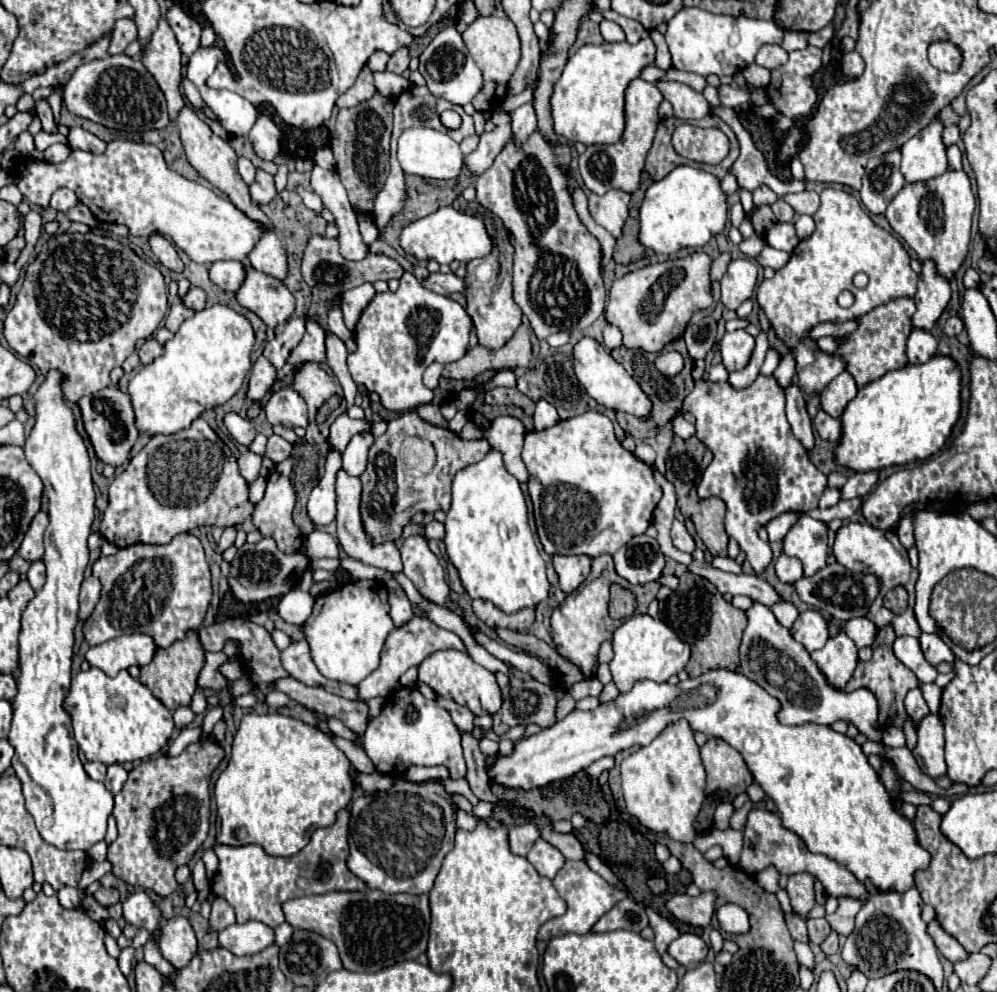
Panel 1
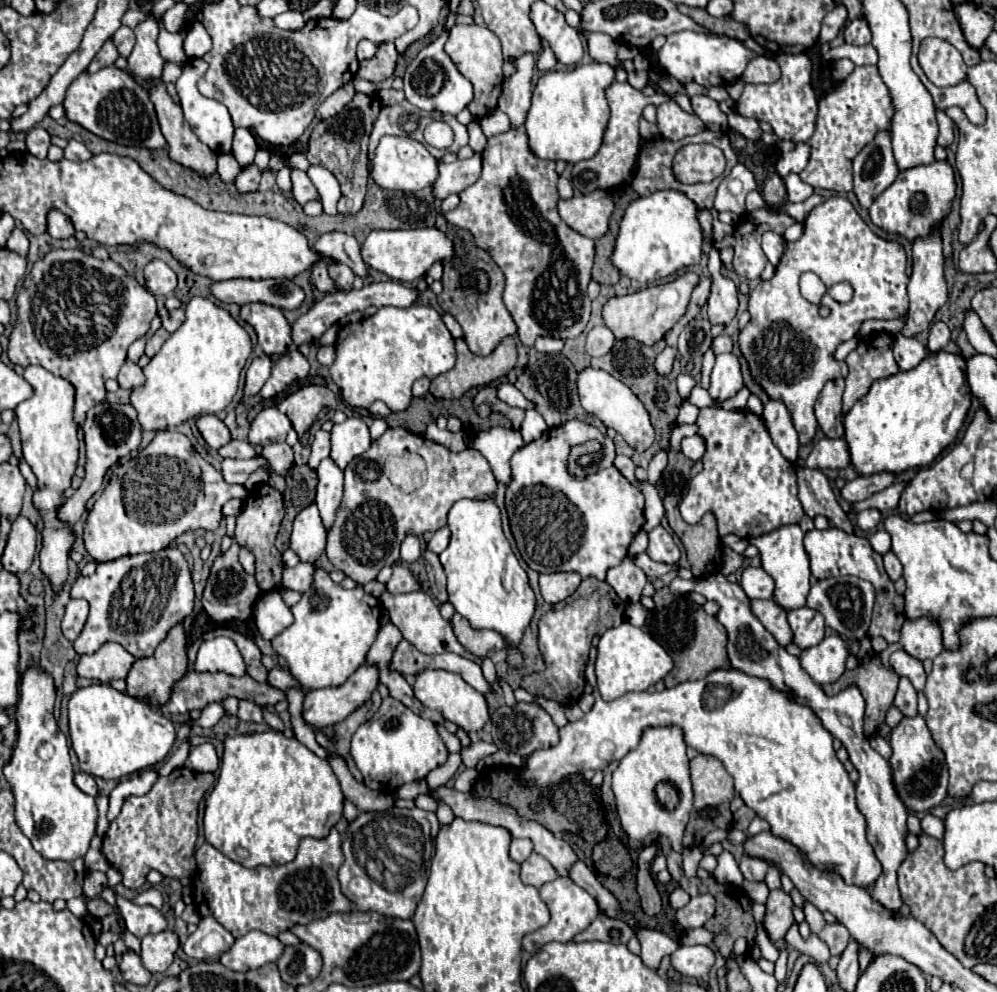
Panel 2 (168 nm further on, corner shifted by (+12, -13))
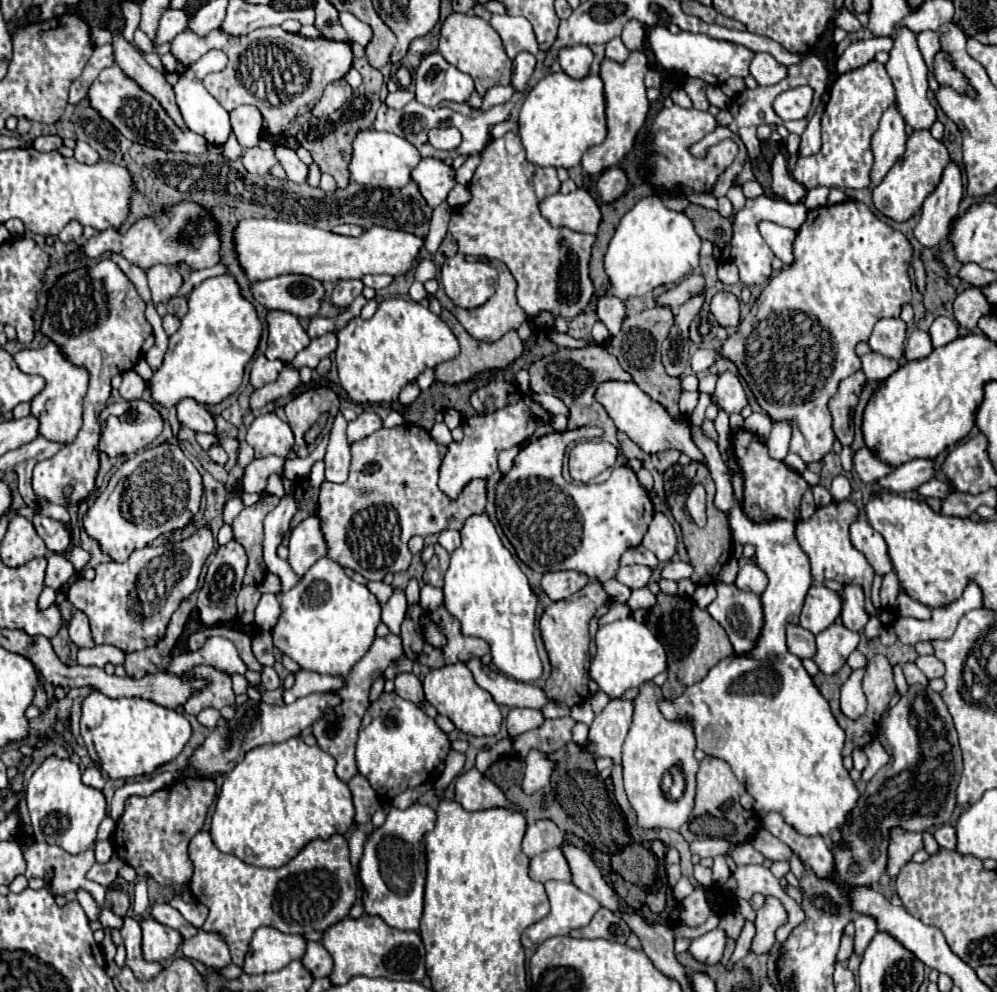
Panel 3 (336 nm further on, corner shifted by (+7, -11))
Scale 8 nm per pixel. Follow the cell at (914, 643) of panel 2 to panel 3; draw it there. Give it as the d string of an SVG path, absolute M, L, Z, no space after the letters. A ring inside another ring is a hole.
M969 584L963 596L947 606L933 608L929 620L913 620L913 618L897 618L895 634L903 644L917 646L919 642L933 642L933 640L949 640L953 636L957 622L963 618L965 612L973 608L981 608L981 590L975 584Z

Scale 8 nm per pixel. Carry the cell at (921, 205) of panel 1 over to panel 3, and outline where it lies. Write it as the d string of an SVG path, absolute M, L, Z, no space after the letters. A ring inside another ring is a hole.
M927 130L913 132L909 136L903 158L887 172L883 182L873 190L875 208L895 222L907 222L921 210L925 196L929 196L933 188L937 188L937 184L941 182L941 172L947 168L949 162L951 162L951 156L943 146L943 142L935 140Z

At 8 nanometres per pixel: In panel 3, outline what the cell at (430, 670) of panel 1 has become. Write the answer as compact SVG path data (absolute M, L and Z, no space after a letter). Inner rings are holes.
M451 664L451 666L431 670L423 680L423 690L425 690L425 700L431 706L435 706L439 714L449 716L451 722L465 734L495 736L499 732L503 720L501 710L491 698L491 694L475 684L473 674L465 664Z

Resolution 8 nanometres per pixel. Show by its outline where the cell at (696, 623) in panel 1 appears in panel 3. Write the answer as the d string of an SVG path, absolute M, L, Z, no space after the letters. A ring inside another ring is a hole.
M659 592L657 604L649 610L645 622L649 630L655 634L655 638L663 644L669 658L669 678L661 688L663 696L669 700L683 692L683 688L701 682L715 664L733 654L733 646L721 624L717 624L707 610L701 610L687 596L669 596Z

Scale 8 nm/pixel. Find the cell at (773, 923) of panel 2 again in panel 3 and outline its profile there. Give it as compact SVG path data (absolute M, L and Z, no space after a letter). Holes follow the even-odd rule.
M767 896L765 904L757 910L757 920L755 920L757 936L753 940L751 950L755 954L769 952L775 944L775 932L783 924L787 924L787 912L785 912L781 900L775 896Z

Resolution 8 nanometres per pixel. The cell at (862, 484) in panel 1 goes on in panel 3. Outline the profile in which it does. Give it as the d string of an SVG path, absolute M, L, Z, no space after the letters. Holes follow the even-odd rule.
M911 460L893 468L891 474L877 480L877 484L889 492L913 492L919 484L933 478L931 460Z

